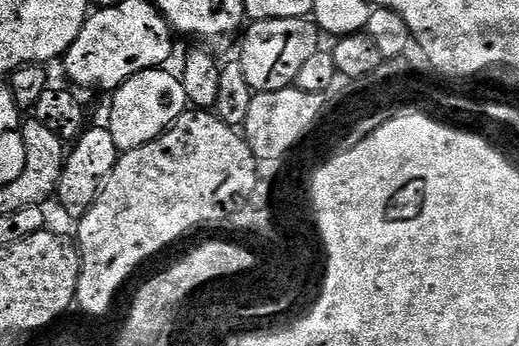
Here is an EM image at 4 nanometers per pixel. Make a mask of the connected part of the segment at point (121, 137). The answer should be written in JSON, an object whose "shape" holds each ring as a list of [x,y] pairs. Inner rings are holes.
{"shape":[[[165,68],[149,69],[141,77],[128,79],[116,91],[116,97],[122,100],[122,105],[114,109],[114,125],[112,132],[119,151],[144,147],[162,136],[183,113],[187,112],[188,102],[181,80]]]}

